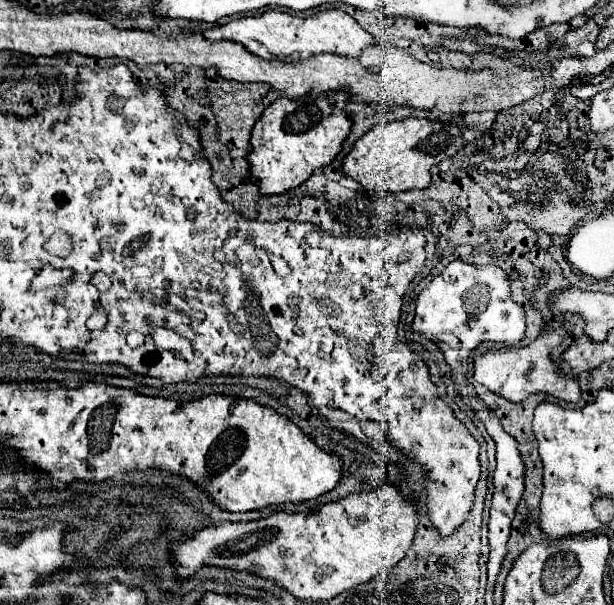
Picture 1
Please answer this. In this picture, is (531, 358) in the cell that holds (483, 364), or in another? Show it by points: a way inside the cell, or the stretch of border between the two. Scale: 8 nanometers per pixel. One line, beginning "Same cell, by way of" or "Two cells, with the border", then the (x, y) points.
Same cell, by way of (507, 367)

